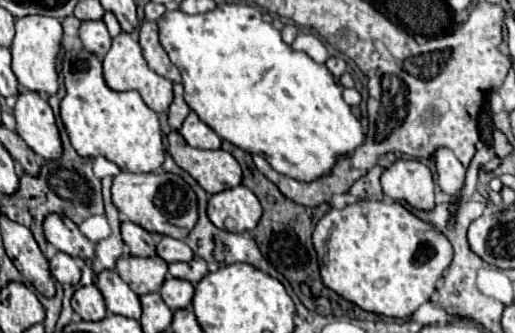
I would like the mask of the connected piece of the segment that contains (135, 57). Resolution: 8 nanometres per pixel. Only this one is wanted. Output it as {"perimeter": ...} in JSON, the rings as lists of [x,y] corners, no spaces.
{"perimeter":[[[121,31],[115,39],[113,39],[113,45],[111,49],[107,51],[105,55],[105,83],[113,89],[113,91],[129,91],[129,89],[135,89],[141,93],[145,105],[149,109],[153,109],[155,113],[163,113],[163,111],[169,111],[169,105],[173,101],[173,83],[161,75],[157,75],[155,71],[151,71],[147,67],[147,61],[143,59],[141,55],[141,47],[139,43],[125,31]]]}

